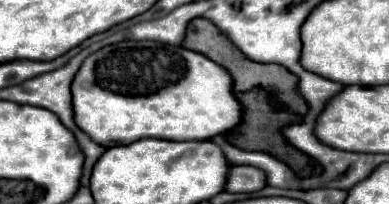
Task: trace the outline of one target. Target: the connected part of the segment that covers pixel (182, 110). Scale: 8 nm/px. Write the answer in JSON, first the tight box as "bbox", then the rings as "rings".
{"bbox":[72,41,242,147],"rings":[[[122,41],[88,55],[72,81],[72,105],[76,125],[102,147],[130,145],[146,137],[206,141],[234,129],[242,121],[242,105],[232,91],[232,77],[224,67],[202,53],[156,41]]]}

